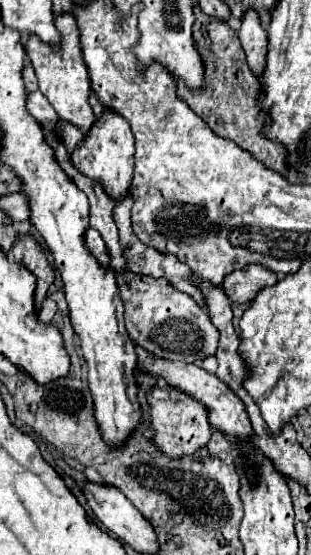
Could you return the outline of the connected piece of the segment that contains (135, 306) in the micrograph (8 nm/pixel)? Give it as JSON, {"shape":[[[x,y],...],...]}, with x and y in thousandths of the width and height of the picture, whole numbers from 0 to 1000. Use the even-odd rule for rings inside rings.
{"shape":[[[418,486],[373,497],[399,544],[399,577],[412,605],[431,620],[482,638],[534,649],[650,652],[701,631],[701,595],[675,580],[656,555],[617,533],[559,523],[534,501],[450,497]]]}

